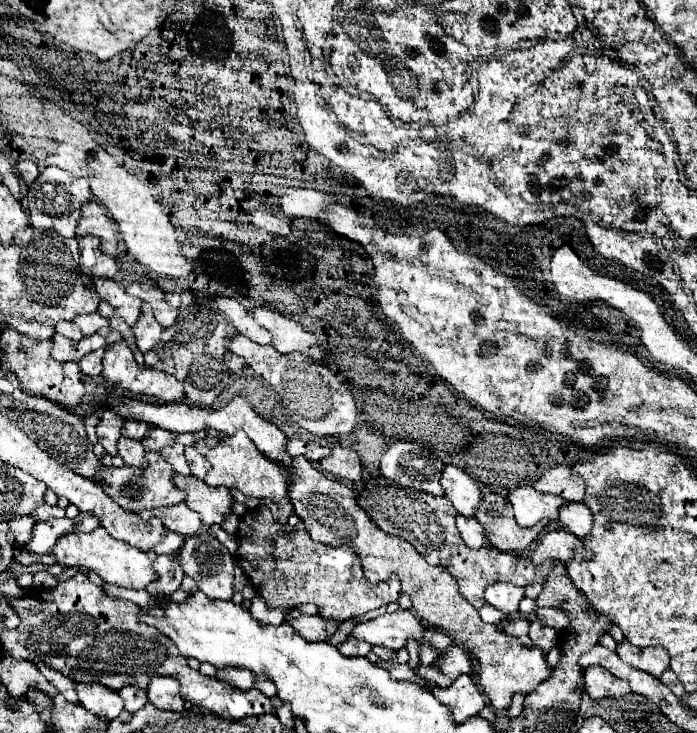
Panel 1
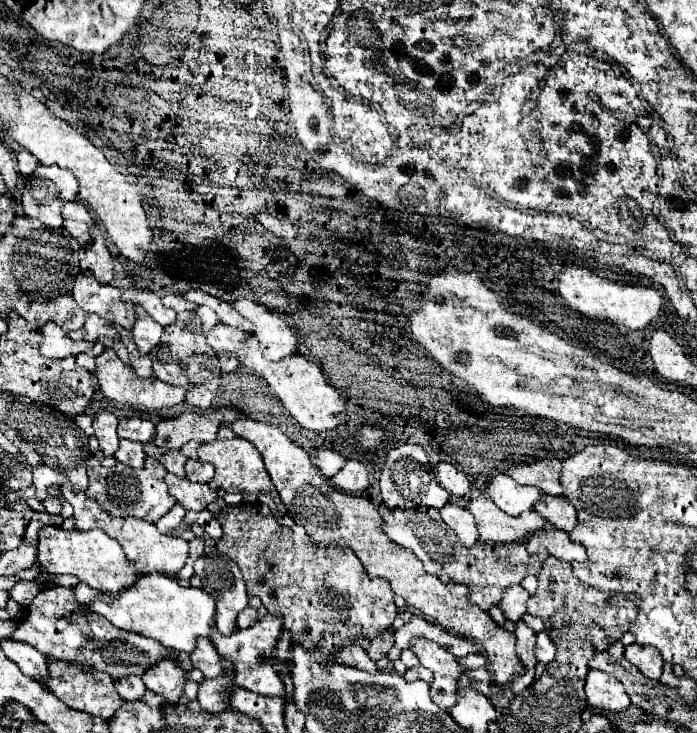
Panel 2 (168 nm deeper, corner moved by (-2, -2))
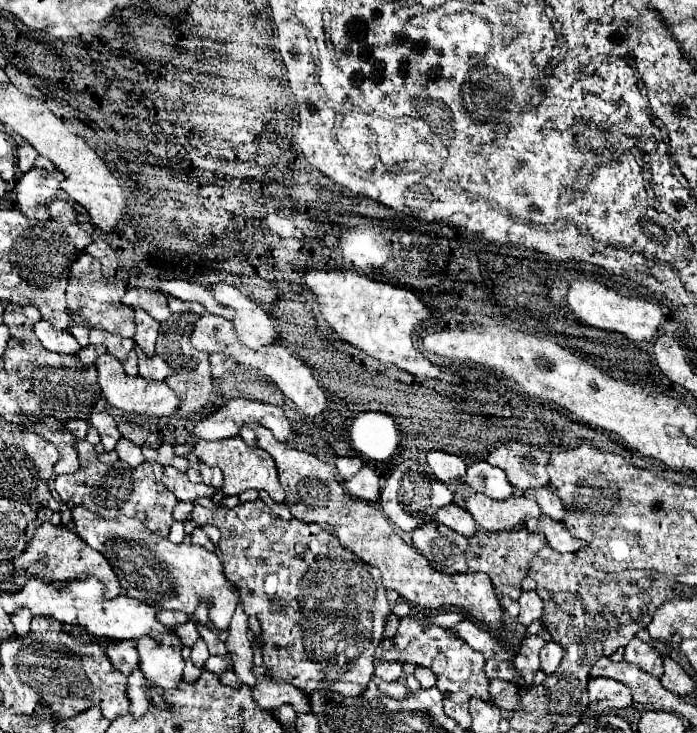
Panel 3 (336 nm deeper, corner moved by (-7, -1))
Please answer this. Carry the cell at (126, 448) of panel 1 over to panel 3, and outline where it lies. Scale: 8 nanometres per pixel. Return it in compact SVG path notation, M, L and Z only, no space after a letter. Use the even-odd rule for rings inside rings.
M121 437L119 443L117 443L117 447L115 447L115 451L117 451L119 459L125 461L125 463L129 463L131 467L137 467L137 465L141 465L141 463L145 461L141 449L139 449L135 443L131 443L129 439L123 439L123 437Z

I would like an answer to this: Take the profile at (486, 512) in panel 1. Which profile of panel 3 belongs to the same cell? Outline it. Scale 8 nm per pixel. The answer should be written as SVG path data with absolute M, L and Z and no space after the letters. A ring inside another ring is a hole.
M473 493L465 501L465 509L485 531L507 531L519 527L527 515L541 517L539 505L523 495L495 501L483 493Z

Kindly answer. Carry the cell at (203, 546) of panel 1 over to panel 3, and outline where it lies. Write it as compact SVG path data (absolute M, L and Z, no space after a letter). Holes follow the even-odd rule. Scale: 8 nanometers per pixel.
M241 605L235 609L235 615L231 619L231 625L227 629L229 637L225 641L227 651L233 655L233 671L239 679L239 683L255 687L257 679L253 677L253 645L247 639L247 615L243 613Z

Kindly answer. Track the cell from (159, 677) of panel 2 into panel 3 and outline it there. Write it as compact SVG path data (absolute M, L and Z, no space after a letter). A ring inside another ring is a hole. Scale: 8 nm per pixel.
M167 633L165 637L139 637L139 667L151 685L159 685L163 689L175 689L181 683L183 675L183 643L175 633Z

